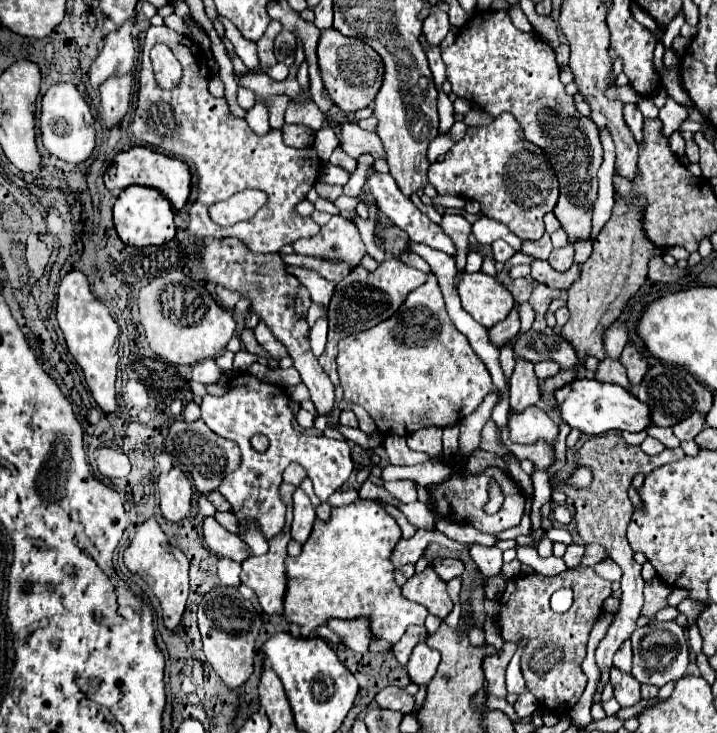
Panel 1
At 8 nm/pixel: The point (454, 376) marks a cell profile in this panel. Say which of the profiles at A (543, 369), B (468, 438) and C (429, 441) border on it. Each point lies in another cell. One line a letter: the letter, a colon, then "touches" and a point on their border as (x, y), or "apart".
A: apart
B: touches (477, 407)
C: touches (423, 427)

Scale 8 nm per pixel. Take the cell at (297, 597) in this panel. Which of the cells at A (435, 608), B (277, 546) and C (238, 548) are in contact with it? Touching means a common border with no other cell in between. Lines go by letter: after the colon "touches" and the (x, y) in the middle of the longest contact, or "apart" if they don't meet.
A: touches (413, 601)
B: touches (285, 584)
C: apart

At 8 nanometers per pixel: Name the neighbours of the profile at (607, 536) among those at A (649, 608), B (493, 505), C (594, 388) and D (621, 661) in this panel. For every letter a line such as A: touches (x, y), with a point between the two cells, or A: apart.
A: touches (643, 597)
B: apart
C: touches (600, 434)
D: touches (618, 649)

